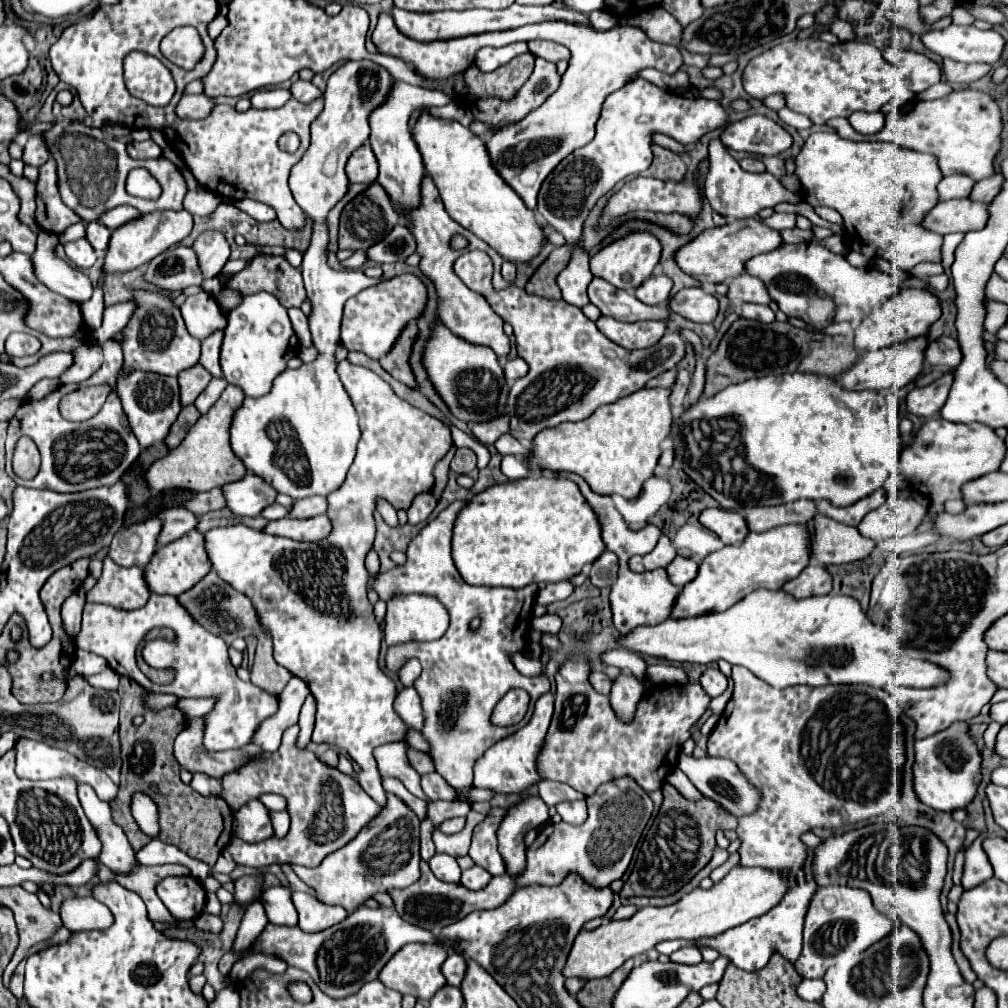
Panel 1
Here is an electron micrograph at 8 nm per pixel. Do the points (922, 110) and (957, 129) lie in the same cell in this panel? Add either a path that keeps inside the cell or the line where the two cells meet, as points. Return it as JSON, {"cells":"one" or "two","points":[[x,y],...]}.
{"cells":"one","points":[[939,121]]}

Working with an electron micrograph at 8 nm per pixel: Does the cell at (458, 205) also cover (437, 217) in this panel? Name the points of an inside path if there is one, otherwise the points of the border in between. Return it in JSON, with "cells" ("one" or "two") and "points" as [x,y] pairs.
{"cells":"two","points":[[430,176],[434,185],[438,188],[448,215],[456,223],[462,225],[464,229],[469,229],[469,232],[474,233],[480,239]]}

